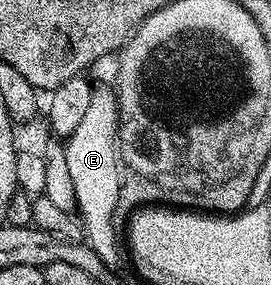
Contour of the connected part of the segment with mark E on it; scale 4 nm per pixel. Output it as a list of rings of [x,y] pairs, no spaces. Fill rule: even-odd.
[[[113,87],[94,88],[92,98],[88,102],[88,110],[84,118],[80,118],[80,126],[65,141],[66,157],[68,158],[68,171],[72,174],[72,186],[76,190],[76,212],[84,225],[84,236],[92,250],[100,254],[107,268],[117,269],[118,240],[120,244],[119,229],[114,227],[116,202],[120,194],[122,176],[120,175],[120,157],[118,155],[118,98]]]

